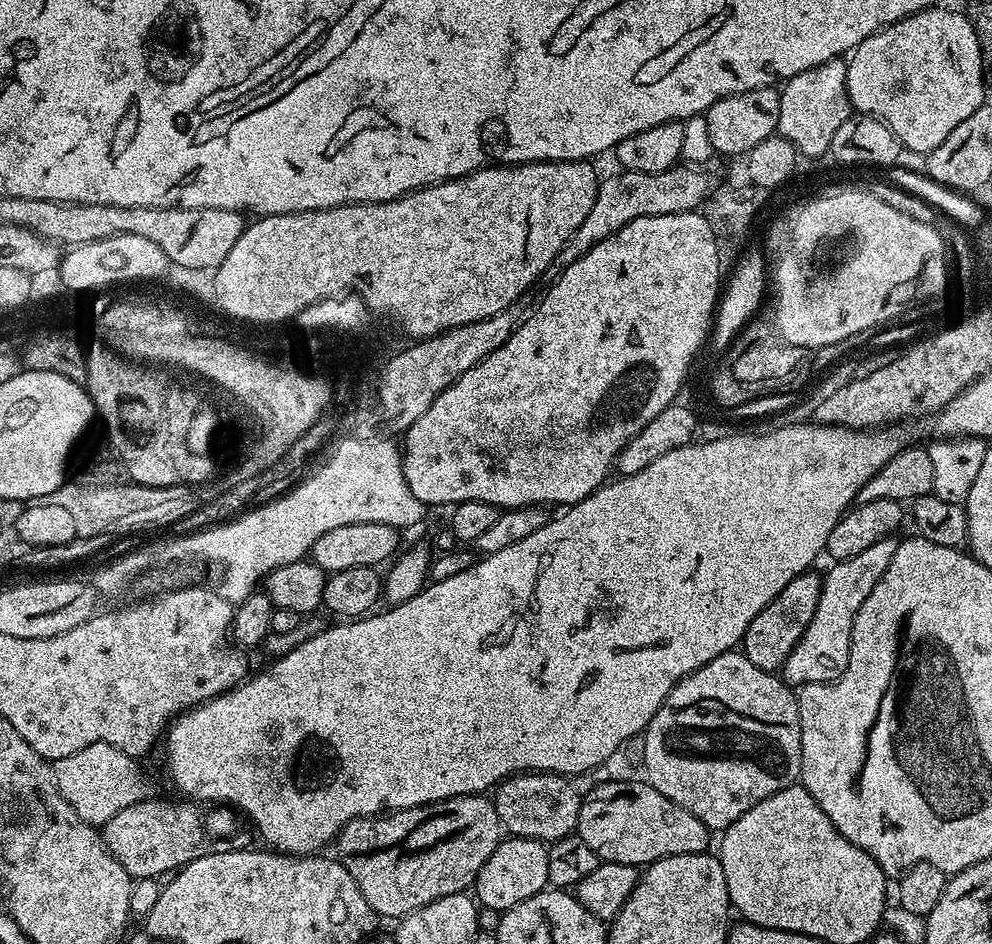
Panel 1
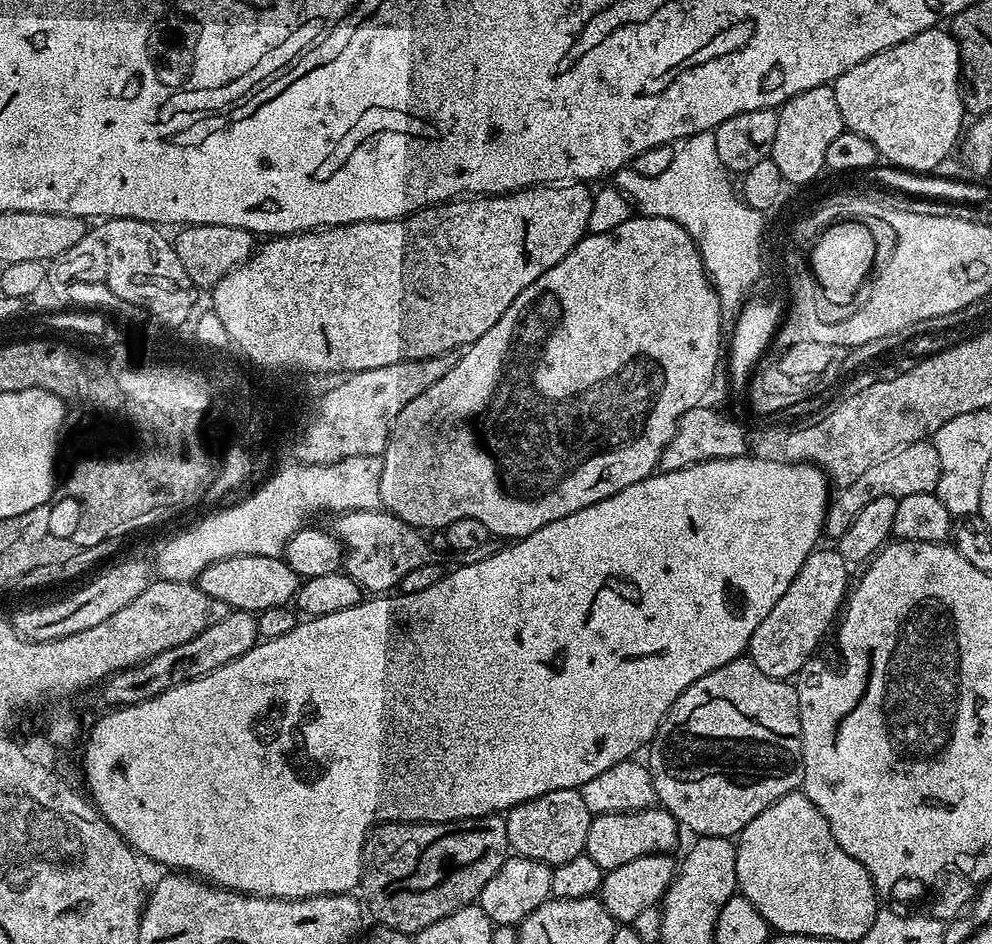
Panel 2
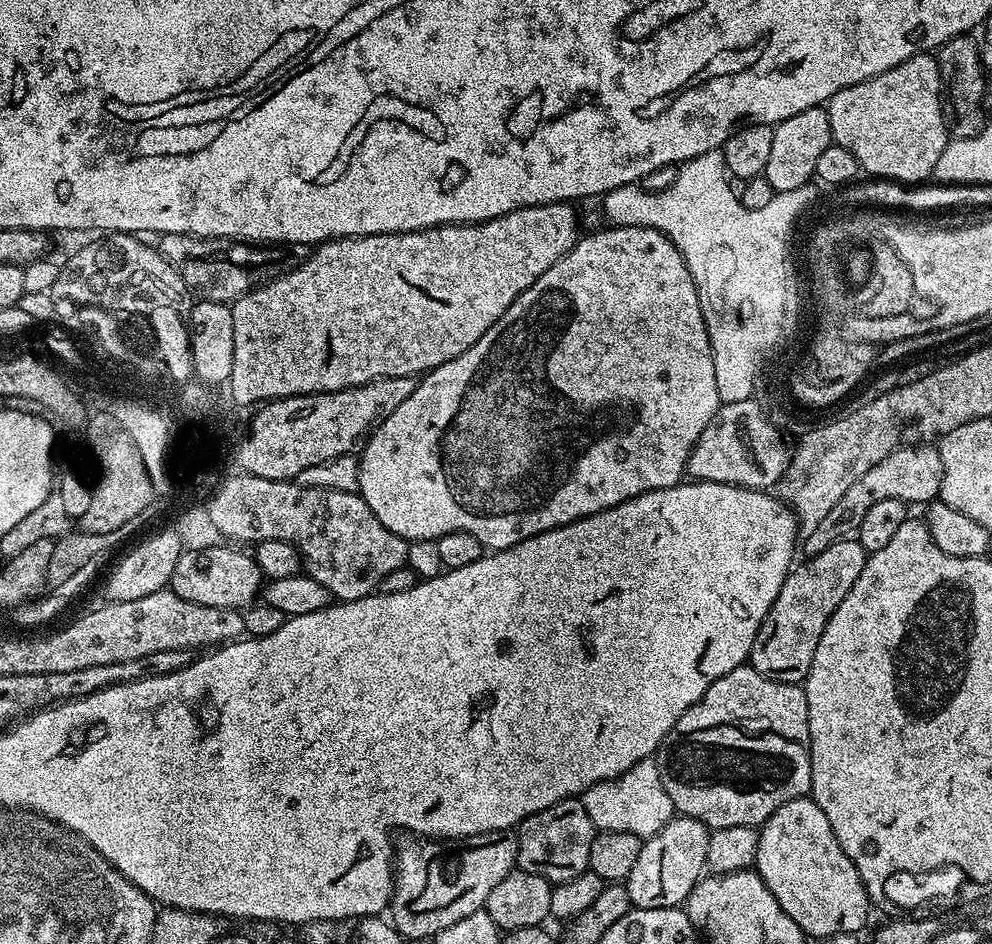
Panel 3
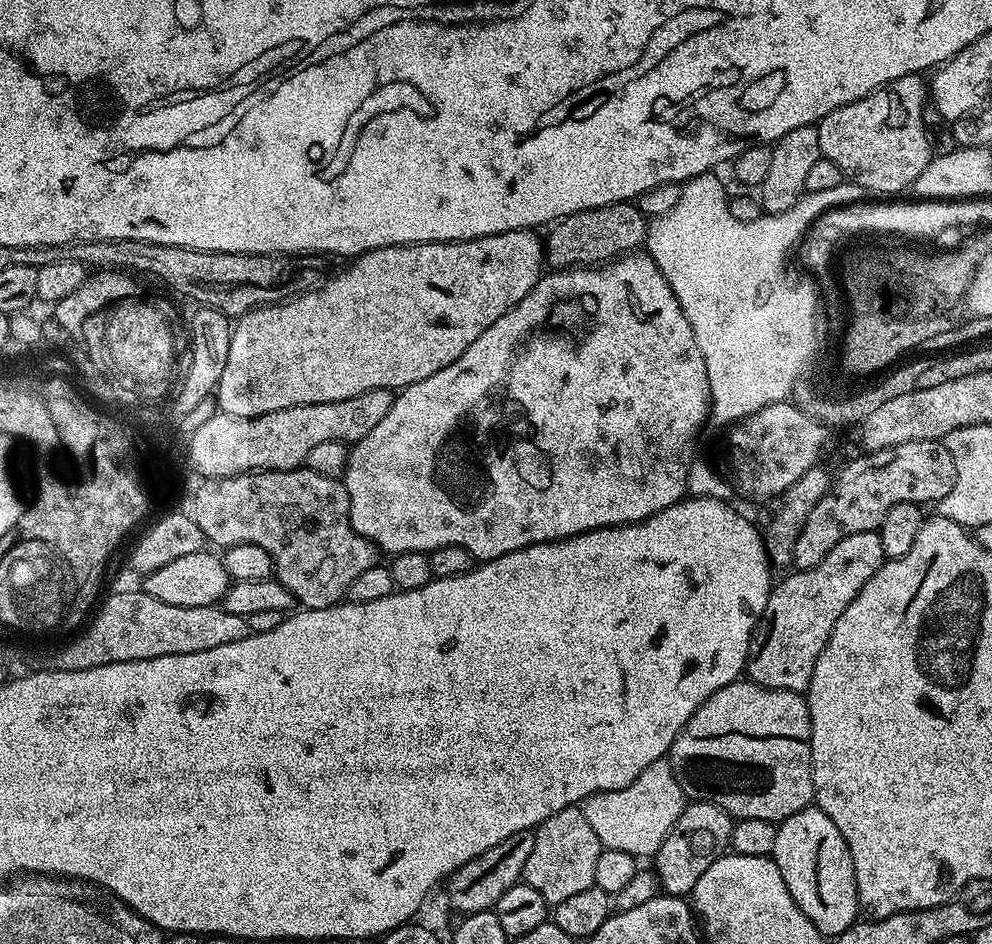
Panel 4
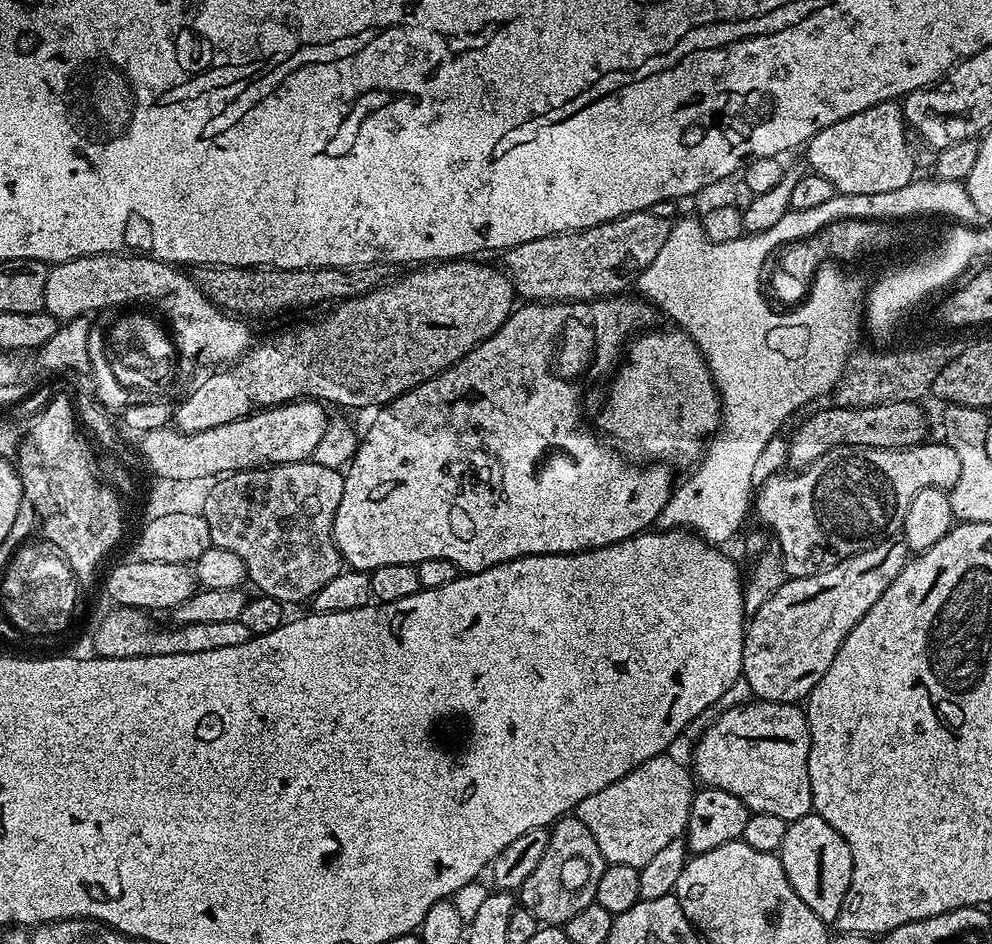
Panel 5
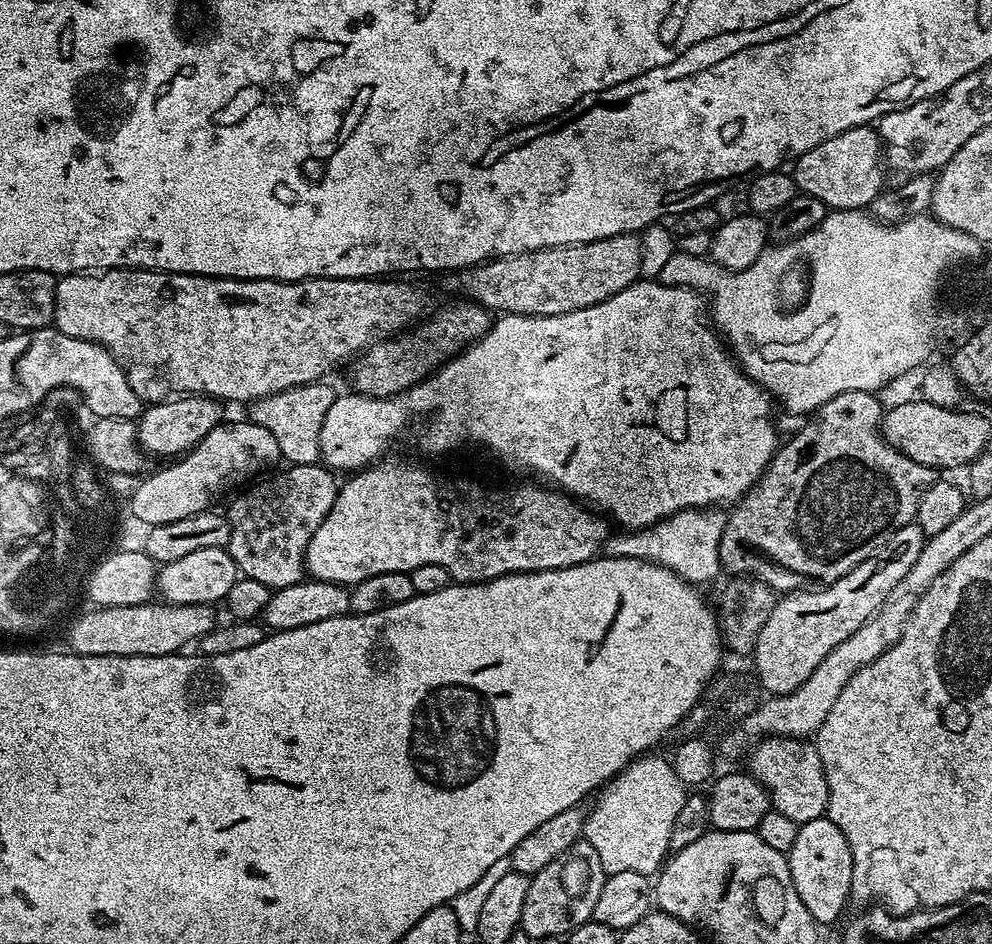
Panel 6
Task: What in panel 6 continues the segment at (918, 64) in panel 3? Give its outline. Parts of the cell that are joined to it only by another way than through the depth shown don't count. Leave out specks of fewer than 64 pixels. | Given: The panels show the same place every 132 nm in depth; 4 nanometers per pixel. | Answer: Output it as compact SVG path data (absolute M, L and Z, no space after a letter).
M867 124L846 130L834 138L826 138L826 142L814 146L814 150L806 150L806 154L802 154L795 160L794 168L796 168L794 179L797 189L805 196L818 198L830 210L867 209L885 187L884 172L886 173L886 168L882 163L880 133L875 127Z

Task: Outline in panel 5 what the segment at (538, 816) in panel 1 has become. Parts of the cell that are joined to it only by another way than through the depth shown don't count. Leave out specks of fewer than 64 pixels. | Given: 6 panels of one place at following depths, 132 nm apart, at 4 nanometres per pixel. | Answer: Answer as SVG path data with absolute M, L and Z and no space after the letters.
M575 814L561 816L551 825L548 833L546 854L542 862L534 866L534 874L522 882L518 890L519 907L530 910L534 918L544 926L562 926L578 910L586 910L596 899L598 878L605 867L605 860L600 853L598 843Z

